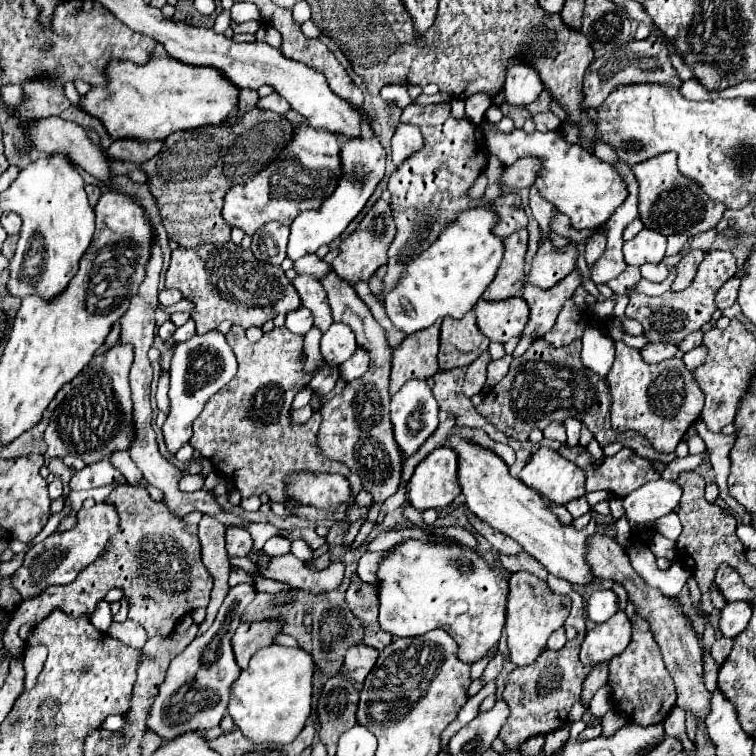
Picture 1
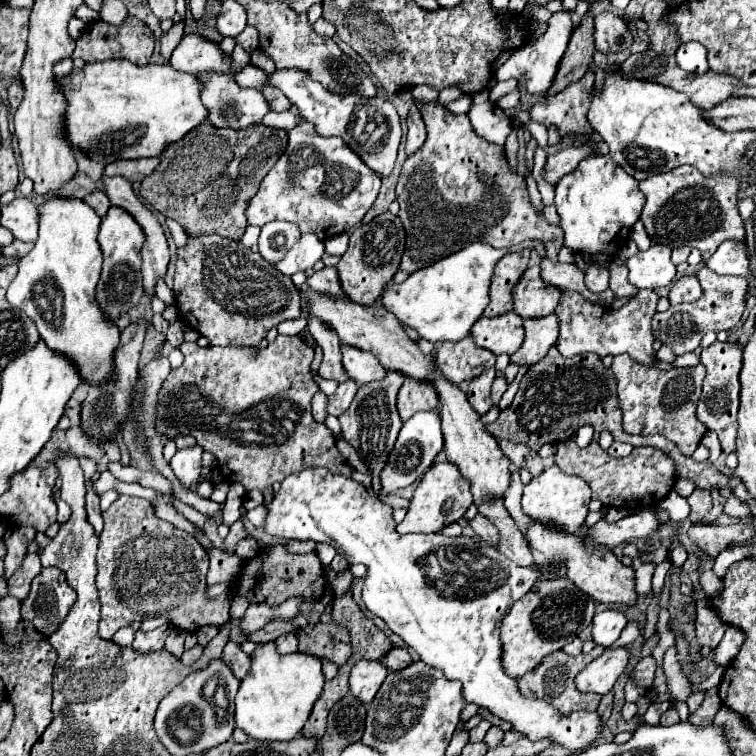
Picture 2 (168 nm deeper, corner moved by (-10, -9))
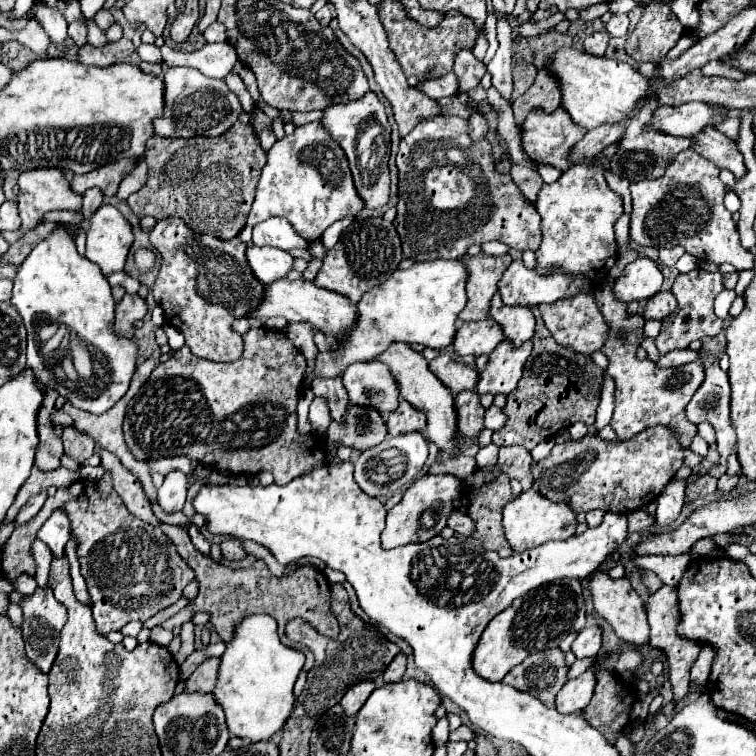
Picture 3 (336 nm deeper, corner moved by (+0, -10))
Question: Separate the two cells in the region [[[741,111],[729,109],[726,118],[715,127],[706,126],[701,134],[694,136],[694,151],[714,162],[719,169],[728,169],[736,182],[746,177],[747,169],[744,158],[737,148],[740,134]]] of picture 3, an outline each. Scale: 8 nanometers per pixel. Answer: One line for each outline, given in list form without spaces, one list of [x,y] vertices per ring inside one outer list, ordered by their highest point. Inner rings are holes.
[[[729,109],[726,118],[720,122],[720,124],[716,124],[715,128],[718,132],[722,132],[724,136],[730,138],[733,142],[737,143],[737,138],[739,138],[740,134],[740,119],[741,111],[737,109]]]
[[[706,126],[701,134],[694,136],[694,151],[707,157],[714,162],[719,169],[728,169],[736,178],[736,182],[746,177],[747,169],[741,152],[738,151],[737,143],[718,132],[715,127]]]

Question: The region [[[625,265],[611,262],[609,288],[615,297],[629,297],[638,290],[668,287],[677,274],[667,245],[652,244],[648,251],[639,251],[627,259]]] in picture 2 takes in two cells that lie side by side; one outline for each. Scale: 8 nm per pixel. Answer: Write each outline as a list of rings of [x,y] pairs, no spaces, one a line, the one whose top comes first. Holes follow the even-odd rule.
[[[652,244],[648,251],[639,251],[627,260],[628,282],[637,290],[668,287],[677,274],[667,245]]]
[[[611,262],[607,267],[610,272],[609,288],[614,292],[615,297],[629,297],[637,294],[638,290],[628,282],[628,268],[625,265],[616,265]]]

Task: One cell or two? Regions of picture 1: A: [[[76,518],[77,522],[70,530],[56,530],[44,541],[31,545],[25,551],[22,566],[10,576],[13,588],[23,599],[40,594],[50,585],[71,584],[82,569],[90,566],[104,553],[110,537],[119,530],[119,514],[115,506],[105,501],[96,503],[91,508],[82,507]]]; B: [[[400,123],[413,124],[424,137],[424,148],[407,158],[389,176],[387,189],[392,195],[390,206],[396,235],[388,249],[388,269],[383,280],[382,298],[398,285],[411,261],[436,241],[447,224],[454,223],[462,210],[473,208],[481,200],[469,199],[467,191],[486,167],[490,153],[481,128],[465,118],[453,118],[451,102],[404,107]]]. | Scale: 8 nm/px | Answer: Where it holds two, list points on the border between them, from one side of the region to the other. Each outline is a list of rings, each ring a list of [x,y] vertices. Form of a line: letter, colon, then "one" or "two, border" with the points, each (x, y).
A: one
B: one

